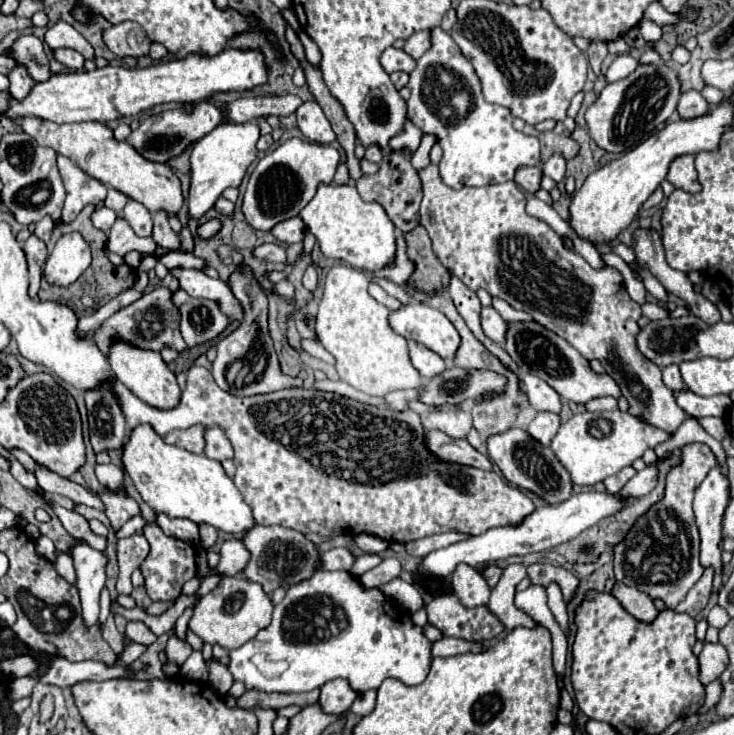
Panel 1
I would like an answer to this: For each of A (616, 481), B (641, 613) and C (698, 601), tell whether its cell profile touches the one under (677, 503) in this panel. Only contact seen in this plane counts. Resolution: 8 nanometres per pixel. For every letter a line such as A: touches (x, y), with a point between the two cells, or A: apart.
A: apart
B: touches (635, 588)
C: touches (690, 588)

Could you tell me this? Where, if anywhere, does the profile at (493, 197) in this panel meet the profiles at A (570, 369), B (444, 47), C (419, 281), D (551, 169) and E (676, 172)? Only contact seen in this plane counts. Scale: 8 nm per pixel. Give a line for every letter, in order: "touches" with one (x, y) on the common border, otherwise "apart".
A: touches (563, 338)
B: touches (466, 186)
C: touches (433, 251)
D: apart
E: apart

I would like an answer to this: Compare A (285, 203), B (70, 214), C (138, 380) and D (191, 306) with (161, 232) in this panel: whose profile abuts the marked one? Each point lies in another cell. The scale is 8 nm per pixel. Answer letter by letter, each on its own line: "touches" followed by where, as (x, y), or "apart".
A: apart
B: apart
C: apart
D: apart

